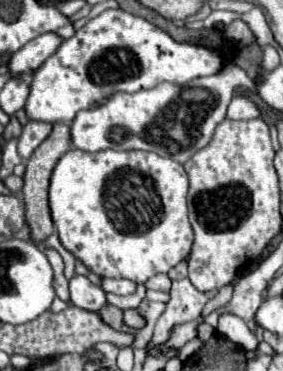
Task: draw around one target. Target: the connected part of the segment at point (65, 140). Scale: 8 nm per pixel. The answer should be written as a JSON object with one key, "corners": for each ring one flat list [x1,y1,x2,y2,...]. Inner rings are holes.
{"corners":[[55,123,53,131,49,133,49,137,35,149,35,153,31,155,31,159,27,161,27,171,25,171,25,185,23,185,23,197,25,197,25,211,27,211,27,223,31,225,31,237,33,241,43,241,45,237,49,237,55,231,55,225,51,221,51,211,47,207,47,193,49,193,49,179,53,173,55,163,59,161,59,157,63,153,67,153,71,149,71,127,67,123]]}

